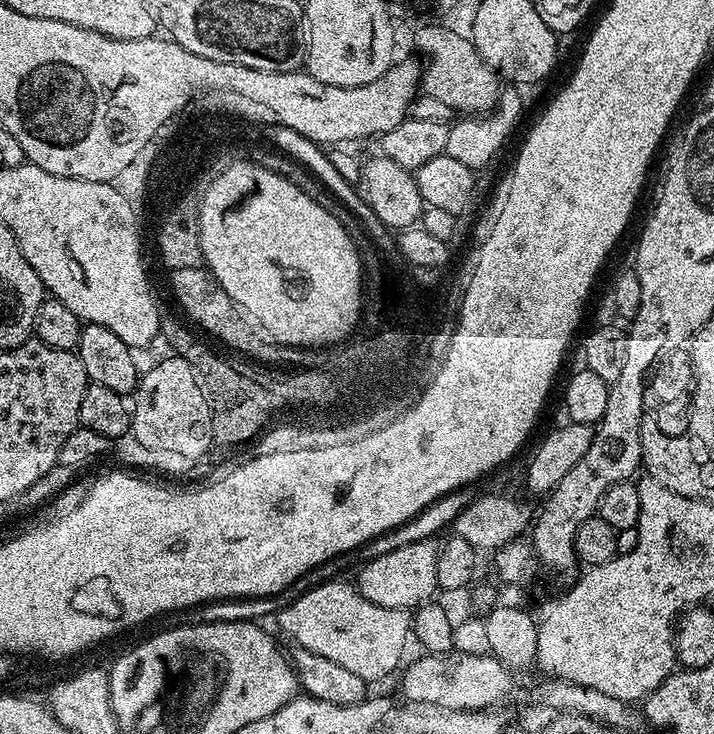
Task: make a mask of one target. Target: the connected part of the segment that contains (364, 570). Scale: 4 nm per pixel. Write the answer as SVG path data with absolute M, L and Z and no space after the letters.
M431 539L411 542L381 557L365 560L360 564L360 573L354 577L356 588L368 602L387 608L415 610L422 604L429 603L438 592L436 583L437 545Z

